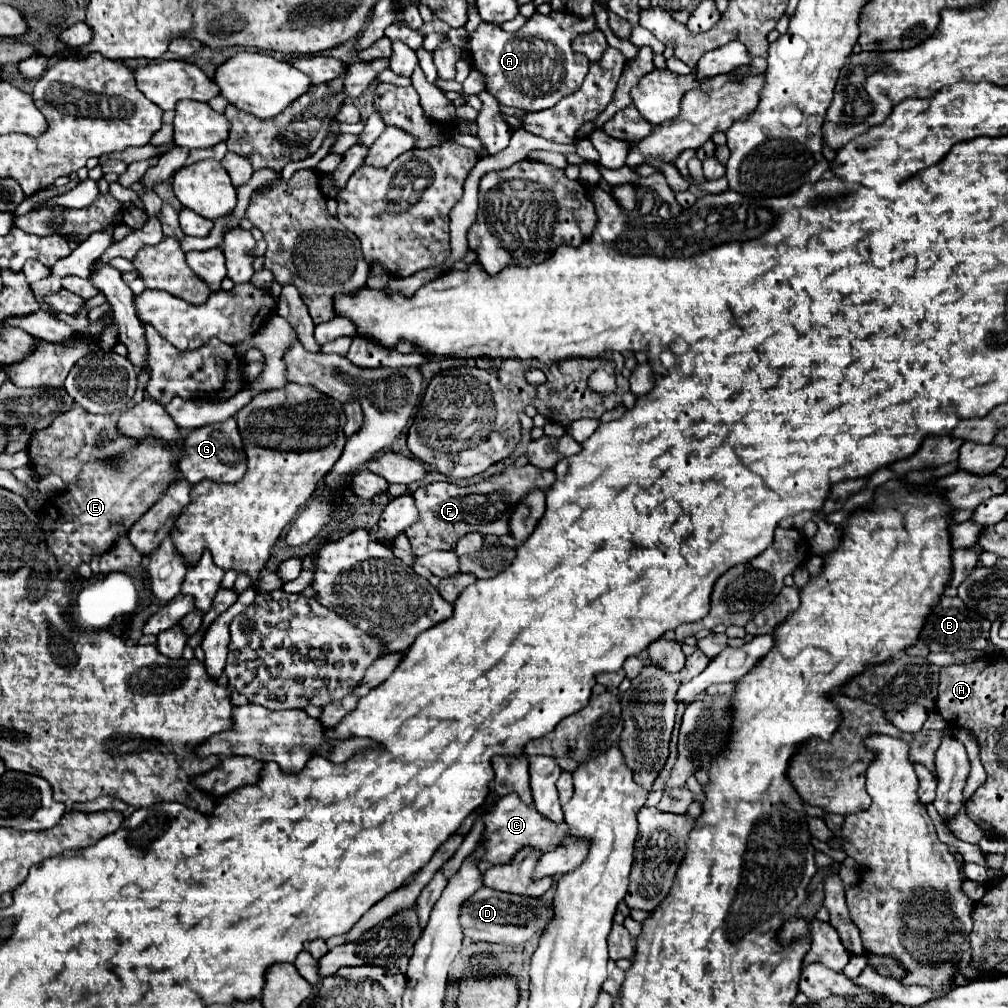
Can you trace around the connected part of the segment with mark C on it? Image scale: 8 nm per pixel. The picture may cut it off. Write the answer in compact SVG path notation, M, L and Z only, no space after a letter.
M515 792L503 796L491 808L491 812L483 816L483 820L485 820L483 838L487 840L483 860L489 860L491 864L507 864L509 858L513 858L513 854L523 846L535 846L541 852L553 850L569 836L569 824L567 822L545 820L545 816L541 812L537 812L535 804L525 804L519 798L519 794L515 794Z

